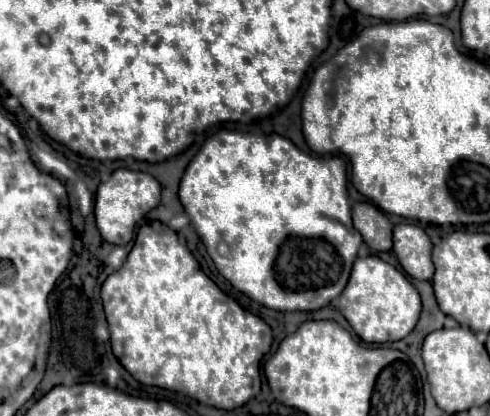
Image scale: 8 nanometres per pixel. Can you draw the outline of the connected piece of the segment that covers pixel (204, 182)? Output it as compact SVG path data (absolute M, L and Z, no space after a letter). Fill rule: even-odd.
M221 129L203 143L187 165L179 185L179 201L217 271L237 291L269 309L317 311L343 291L361 245L361 235L351 221L345 167L347 163L339 155L307 155L289 139L275 133Z

